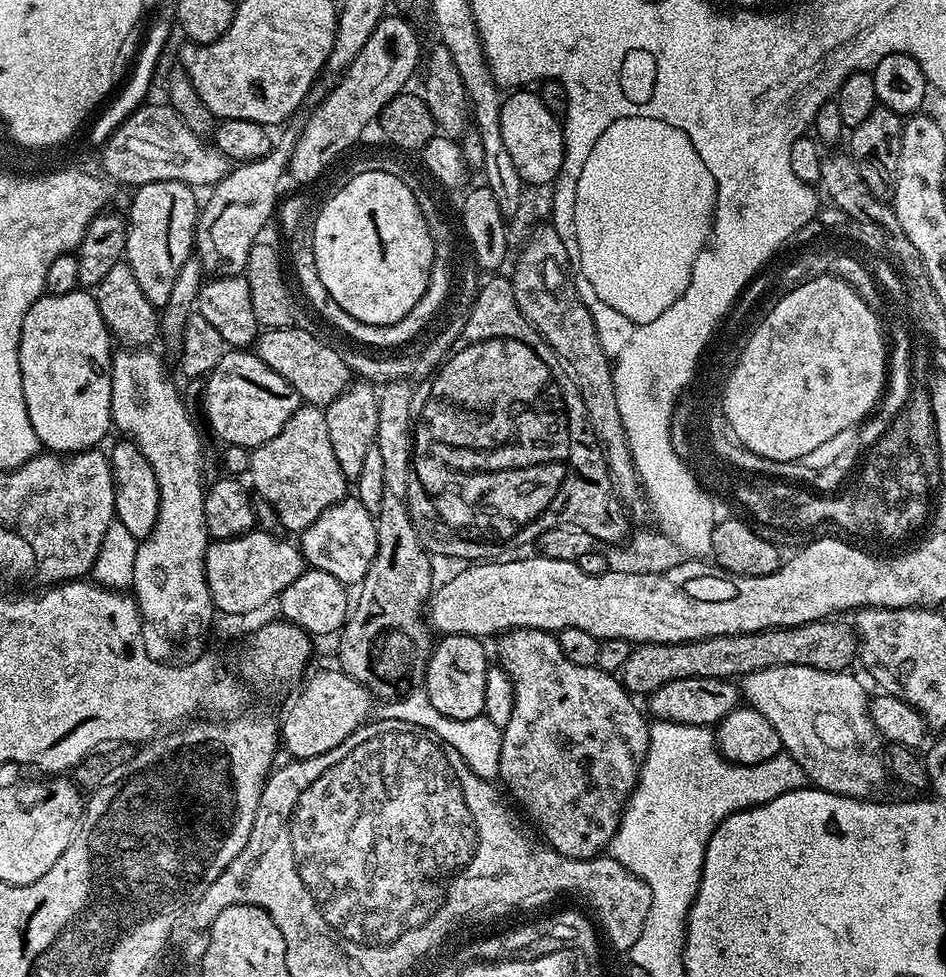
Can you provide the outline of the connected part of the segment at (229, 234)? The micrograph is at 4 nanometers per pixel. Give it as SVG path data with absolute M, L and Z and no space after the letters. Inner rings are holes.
M272 150L270 154L263 156L260 160L239 163L233 167L227 175L213 185L211 196L208 202L199 209L196 221L196 235L194 237L194 250L200 259L203 269L210 274L217 275L237 275L241 273L247 262L249 250L261 237L260 232L267 224L268 220L275 215L280 193L278 188L282 176L288 172L289 158L282 156Z

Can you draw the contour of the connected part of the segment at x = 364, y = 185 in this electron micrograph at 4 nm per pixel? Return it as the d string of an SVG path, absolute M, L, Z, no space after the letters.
M367 172L350 178L346 186L329 196L329 200L325 199L320 205L318 222L314 226L314 259L330 298L346 310L348 317L362 324L379 326L406 318L422 294L426 294L433 265L437 263L435 243L431 240L426 218L409 186L394 174Z

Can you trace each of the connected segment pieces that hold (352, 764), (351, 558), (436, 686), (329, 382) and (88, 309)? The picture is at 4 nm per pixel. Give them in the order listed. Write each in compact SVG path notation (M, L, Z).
M404 726L399 730L401 732L381 730L374 738L370 738L370 742L362 742L362 746L350 750L350 754L342 758L342 762L330 766L330 770L326 770L326 774L322 774L318 782L306 786L288 822L290 846L294 850L298 874L306 890L310 890L310 894L316 899L321 914L325 916L325 922L344 939L355 940L359 944L385 945L399 938L408 929L419 928L421 924L428 923L439 908L445 893L443 887L436 885L436 880L459 872L470 863L476 849L476 827L470 818L470 810L466 810L466 798L462 794L462 786L458 786L456 771L450 766L450 762L446 762L446 754L440 741L432 733L419 728Z
M355 498L340 500L318 514L310 527L299 533L298 547L311 567L334 574L334 578L338 578L338 582L345 586L358 586L366 578L366 570L370 570L370 562L374 562L376 553L373 513L368 512L366 506L362 506L362 502Z
M444 636L441 641L428 657L428 669L424 671L422 685L430 702L434 702L434 710L455 720L469 720L481 715L486 698L486 674L490 667L488 656L480 645L483 643L474 636Z
M292 327L261 331L257 335L254 351L257 356L262 358L262 362L266 362L266 366L270 366L270 370L274 370L274 374L282 374L282 378L286 378L286 382L290 382L290 386L294 386L294 390L305 404L327 406L330 402L334 402L334 398L338 398L347 390L354 376L346 363L342 362L342 358L338 356L333 345L318 342L317 338L308 334L306 330Z
M75 290L57 296L45 294L34 302L34 306L30 306L30 310L26 310L18 346L22 394L26 398L26 414L30 414L30 426L34 426L34 434L38 434L41 445L49 453L71 454L95 449L108 428L113 427L113 355L113 337L102 322L102 314L91 291Z

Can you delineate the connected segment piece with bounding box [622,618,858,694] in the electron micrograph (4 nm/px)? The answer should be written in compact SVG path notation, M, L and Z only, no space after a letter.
M839 619L815 620L793 628L770 628L766 632L747 632L737 636L711 636L705 640L687 640L685 644L641 644L633 647L622 673L622 683L633 694L650 694L666 682L678 682L678 678L743 678L751 672L774 666L810 666L823 672L842 672L851 669L858 656L858 641L851 623L839 624Z

